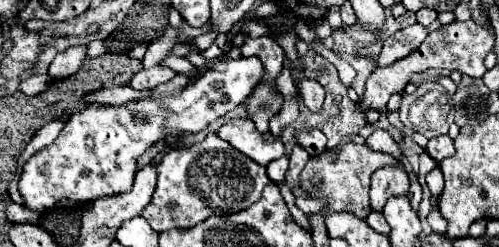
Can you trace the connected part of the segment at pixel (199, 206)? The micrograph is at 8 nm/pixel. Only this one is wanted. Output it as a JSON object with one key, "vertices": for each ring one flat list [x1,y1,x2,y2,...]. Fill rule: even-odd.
{"vertices":[[209,133,191,147,177,147,157,163,157,189,143,217,155,231,191,229,211,215,237,213,259,201,263,187,269,183,265,167,247,155,239,155,217,133]]}

